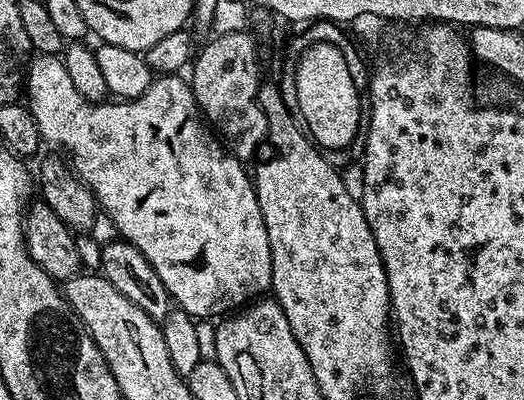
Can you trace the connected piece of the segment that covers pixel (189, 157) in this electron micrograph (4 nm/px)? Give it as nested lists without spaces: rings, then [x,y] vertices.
[[[40,53],[31,56],[28,62],[24,78],[24,97],[27,97],[25,100],[28,102],[30,113],[36,119],[36,127],[39,135],[42,136],[43,142],[47,146],[49,144],[55,145],[58,149],[66,148],[70,152],[70,157],[68,156],[69,164],[75,174],[81,177],[85,185],[94,193],[94,199],[98,202],[99,210],[107,213],[112,219],[112,223],[116,223],[121,240],[132,243],[144,255],[144,259],[148,259],[148,263],[152,263],[156,275],[160,275],[164,287],[169,291],[173,304],[177,308],[184,310],[195,319],[210,319],[215,316],[213,313],[226,315],[239,307],[245,306],[251,299],[265,294],[262,293],[265,289],[267,292],[271,288],[272,259],[270,258],[268,231],[264,227],[264,215],[260,215],[260,203],[254,190],[251,174],[248,172],[247,166],[238,158],[233,157],[230,150],[208,128],[207,122],[198,109],[198,104],[194,98],[194,90],[191,89],[190,82],[185,76],[155,76],[148,88],[139,97],[122,99],[114,103],[118,105],[110,105],[109,100],[89,101],[84,95],[80,95],[76,91],[76,87],[72,87],[72,78],[68,76],[68,71],[64,67],[61,56],[52,53]]]

